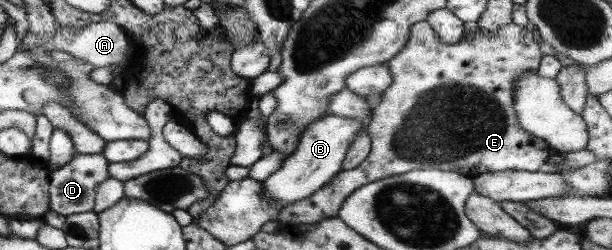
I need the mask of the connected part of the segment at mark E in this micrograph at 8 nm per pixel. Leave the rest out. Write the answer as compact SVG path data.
M517 19L493 34L485 34L478 29L469 40L463 39L453 45L443 43L427 21L413 25L405 48L387 62L393 81L382 94L379 106L372 110L370 122L365 125L372 140L370 155L356 169L340 172L309 197L281 209L278 220L289 225L315 225L318 221L337 217L338 209L341 209L345 199L355 189L411 171L397 169L397 157L405 163L415 163L415 167L419 169L451 171L471 179L483 173L509 170L537 172L547 167L553 149L543 139L526 133L518 125L513 92L515 80L519 76L538 72L541 58L544 56L539 50L540 45L535 32L527 30L524 23Z

